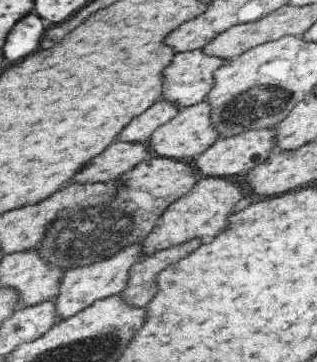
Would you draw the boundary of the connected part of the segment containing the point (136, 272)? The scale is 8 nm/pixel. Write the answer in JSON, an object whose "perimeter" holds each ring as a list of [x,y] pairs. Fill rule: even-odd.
{"perimeter":[[[191,239],[187,243],[174,245],[169,249],[156,251],[153,255],[145,257],[131,265],[127,271],[127,285],[119,293],[121,300],[128,307],[141,309],[153,299],[155,293],[155,277],[168,265],[177,263],[187,257],[201,245],[201,239]]]}

